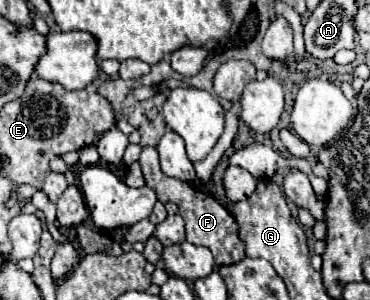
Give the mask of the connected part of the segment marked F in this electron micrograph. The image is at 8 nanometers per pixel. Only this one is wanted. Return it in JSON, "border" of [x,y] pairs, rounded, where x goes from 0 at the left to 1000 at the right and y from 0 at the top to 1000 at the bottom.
{"border":[[[392,487],[381,500],[376,547],[386,560],[392,620],[403,620],[424,647],[424,667],[441,673],[441,680],[473,673],[484,687],[484,713],[500,733],[500,760],[505,760],[505,800],[516,813],[559,820],[576,840],[586,887],[597,887],[597,880],[635,880],[635,873],[657,867],[657,853],[662,853],[662,813],[646,793],[646,747],[635,740],[630,713],[619,713],[570,647],[532,633],[511,607],[489,607],[489,600],[473,600],[473,593],[446,587],[435,573],[435,560],[430,560],[424,493]]]}

